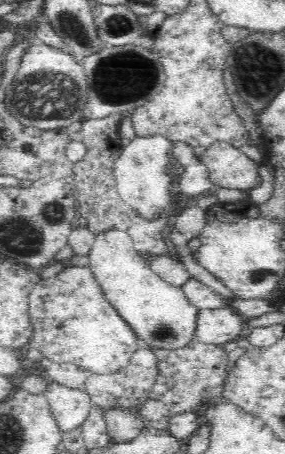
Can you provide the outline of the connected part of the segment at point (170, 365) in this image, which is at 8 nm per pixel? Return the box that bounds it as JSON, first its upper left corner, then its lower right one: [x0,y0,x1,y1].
[135,339,231,430]

